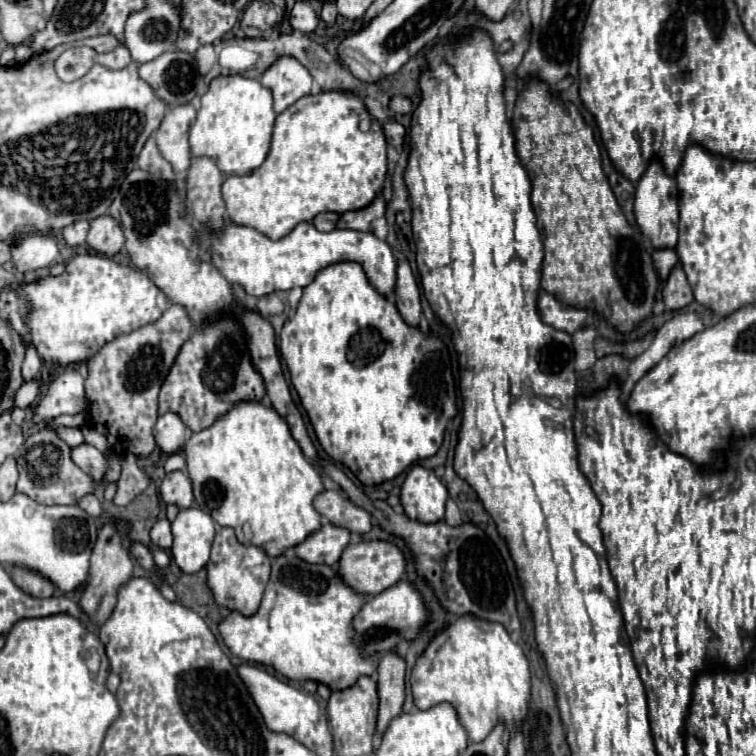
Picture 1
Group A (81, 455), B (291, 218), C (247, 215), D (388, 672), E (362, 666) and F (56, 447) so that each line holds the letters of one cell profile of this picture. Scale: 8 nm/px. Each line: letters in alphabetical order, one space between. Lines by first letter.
A
B C
D
E
F

